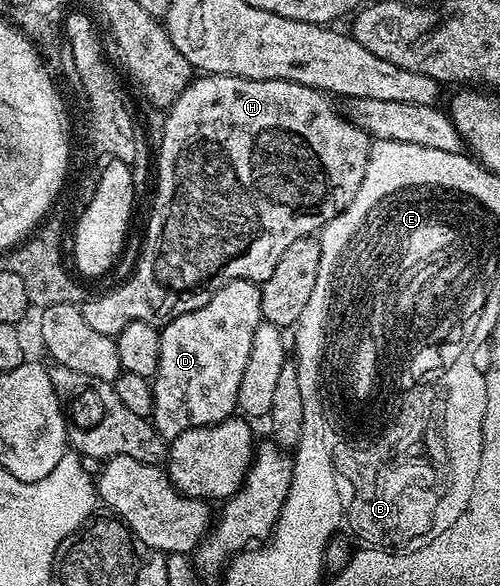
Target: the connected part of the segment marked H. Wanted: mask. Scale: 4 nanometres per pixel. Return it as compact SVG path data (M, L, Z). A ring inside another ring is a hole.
M201 75L193 79L171 107L167 109L168 117L164 120L164 137L160 140L160 157L156 160L156 197L152 200L152 217L148 220L148 233L144 236L144 249L136 260L136 269L125 284L96 296L93 300L85 299L82 311L86 322L90 322L90 330L98 330L98 334L116 337L130 322L146 322L163 326L182 314L190 314L190 310L198 310L198 306L206 306L210 298L223 284L235 280L251 280L262 282L274 274L274 266L278 266L278 258L298 238L319 233L325 224L342 214L350 202L358 194L362 186L362 178L366 174L368 156L372 153L373 141L367 132L363 132L357 124L352 123L347 115L332 109L327 95L318 88L311 88L289 80L247 80L241 76Z

